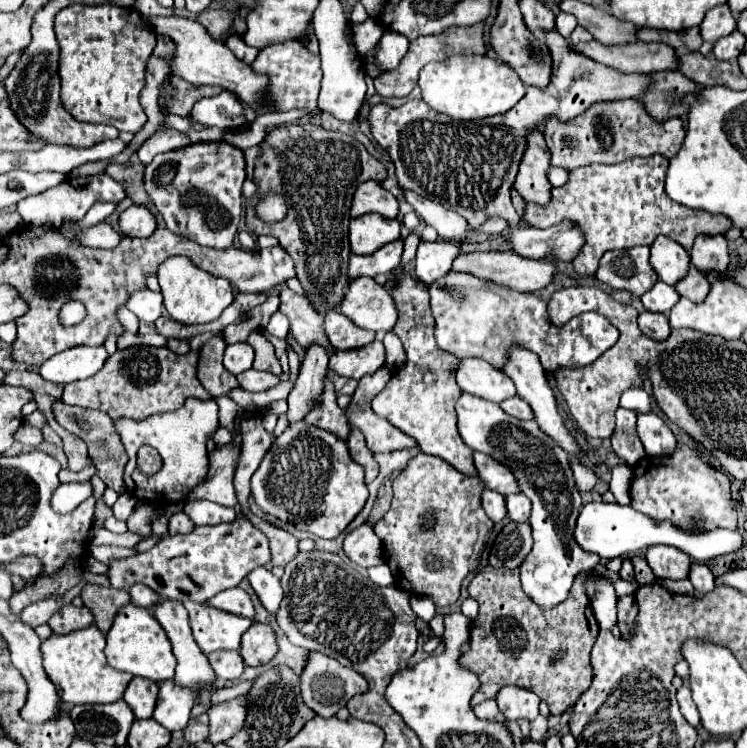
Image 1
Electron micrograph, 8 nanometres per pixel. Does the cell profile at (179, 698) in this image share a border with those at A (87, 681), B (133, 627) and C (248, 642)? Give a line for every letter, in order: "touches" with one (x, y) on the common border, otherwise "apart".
A: apart
B: touches (165, 679)
C: apart

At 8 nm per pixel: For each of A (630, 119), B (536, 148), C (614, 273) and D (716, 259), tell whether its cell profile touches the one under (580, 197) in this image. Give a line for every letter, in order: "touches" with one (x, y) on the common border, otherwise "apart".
A: touches (622, 161)
B: touches (540, 203)
C: touches (616, 249)
D: touches (704, 233)

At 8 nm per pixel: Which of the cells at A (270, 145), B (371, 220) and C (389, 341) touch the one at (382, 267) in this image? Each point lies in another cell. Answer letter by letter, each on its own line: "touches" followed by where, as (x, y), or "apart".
A: touches (348, 267)
B: touches (375, 250)
C: apart

